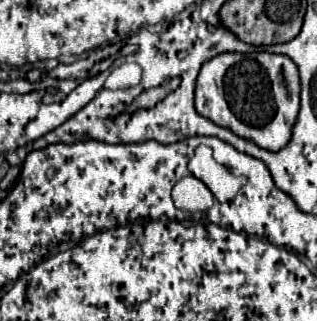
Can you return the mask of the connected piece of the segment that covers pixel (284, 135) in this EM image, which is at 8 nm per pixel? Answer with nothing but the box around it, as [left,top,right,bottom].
[195,53,299,151]

